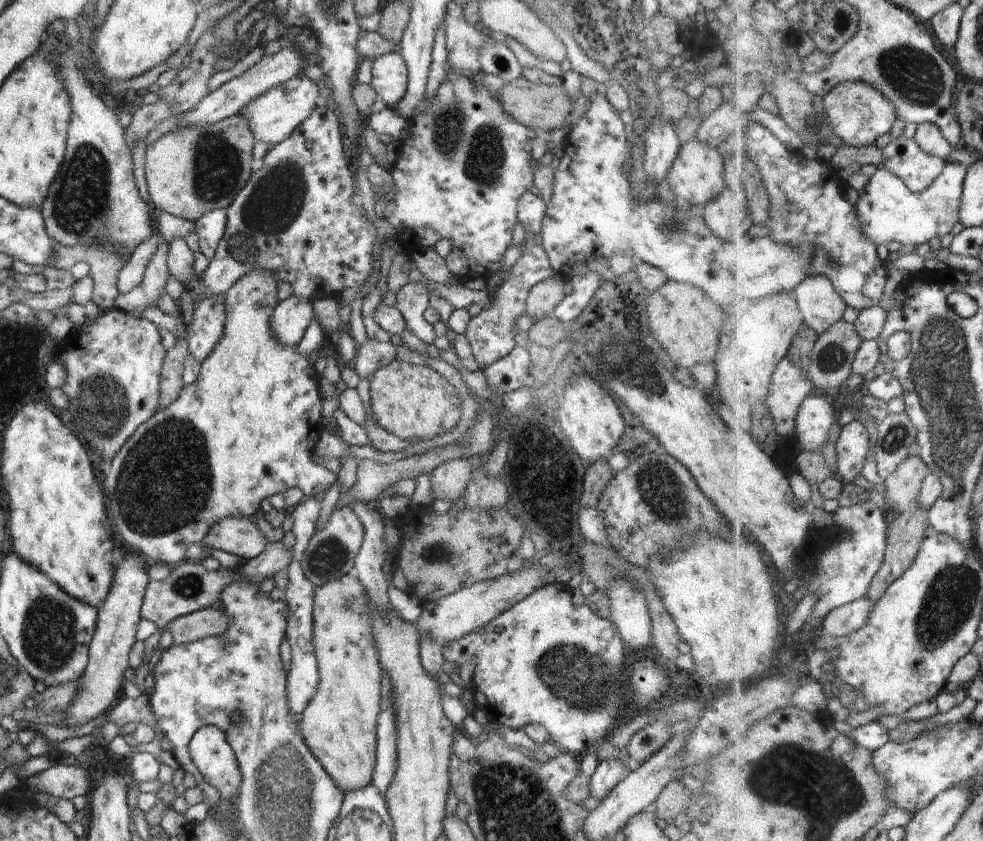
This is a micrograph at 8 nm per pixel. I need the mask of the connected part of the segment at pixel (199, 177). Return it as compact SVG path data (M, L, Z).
M238 115L213 125L174 128L162 135L145 152L144 172L152 206L193 223L209 212L225 210L250 178L254 144L246 119Z

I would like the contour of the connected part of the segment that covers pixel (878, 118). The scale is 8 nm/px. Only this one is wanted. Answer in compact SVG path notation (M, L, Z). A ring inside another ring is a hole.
M846 81L840 83L829 95L824 97L825 107L836 135L852 147L865 147L888 134L899 118L897 106L881 88L866 81Z

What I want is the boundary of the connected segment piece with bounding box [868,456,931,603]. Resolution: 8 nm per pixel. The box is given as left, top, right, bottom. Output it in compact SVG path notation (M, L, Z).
M910 456L898 467L898 470L893 475L884 480L887 486L885 496L889 507L895 514L895 520L890 522L889 526L889 548L885 556L885 564L873 580L868 594L868 598L875 603L884 598L889 588L914 566L922 545L928 538L926 532L928 532L928 526L931 524L929 521L930 515L921 513L922 508L918 504L921 500L923 484L930 473L931 468L929 464L926 464L922 456Z

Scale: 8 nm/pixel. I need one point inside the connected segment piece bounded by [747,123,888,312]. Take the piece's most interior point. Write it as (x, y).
(802, 214)

